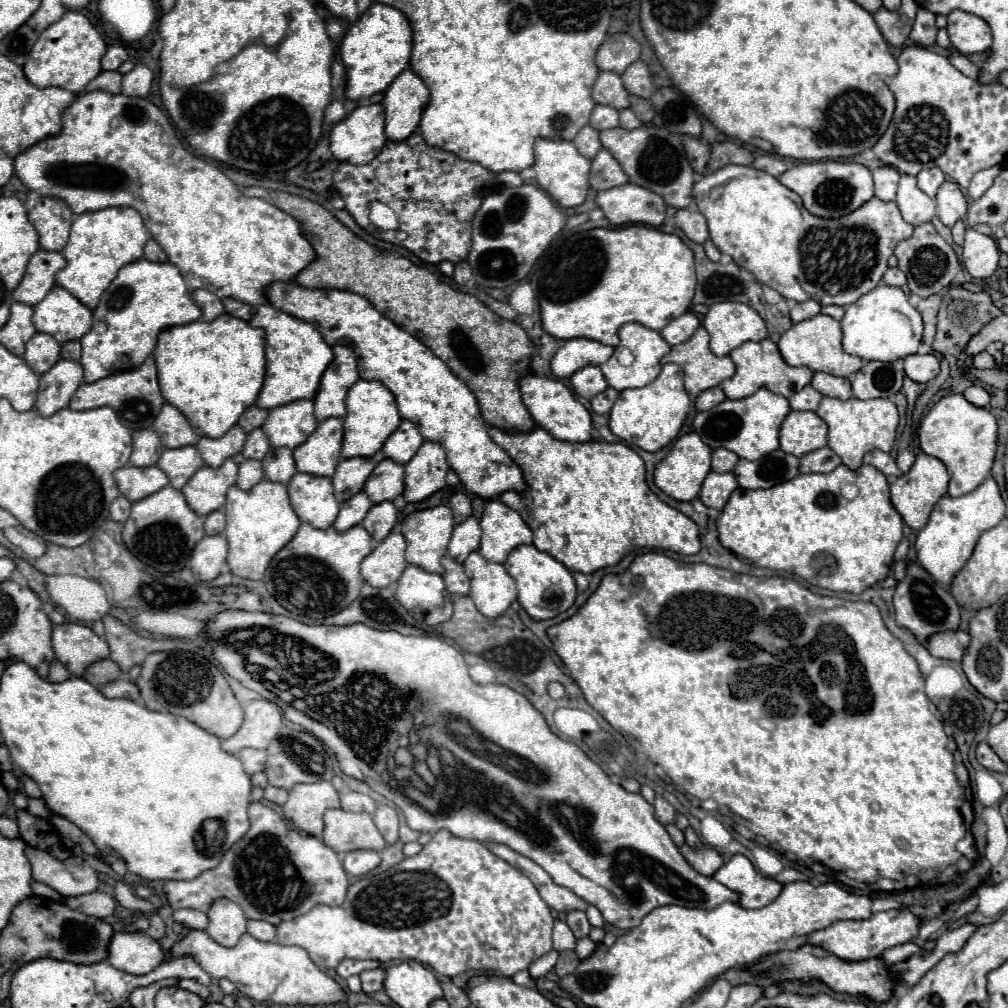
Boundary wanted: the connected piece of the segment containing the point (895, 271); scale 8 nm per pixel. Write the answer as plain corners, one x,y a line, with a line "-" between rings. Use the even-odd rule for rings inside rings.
889,268
885,272
885,276
883,276
883,282
891,284
891,286
905,286
907,278
905,278
905,274
899,268

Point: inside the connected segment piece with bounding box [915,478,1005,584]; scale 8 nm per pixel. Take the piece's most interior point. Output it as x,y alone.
944,544

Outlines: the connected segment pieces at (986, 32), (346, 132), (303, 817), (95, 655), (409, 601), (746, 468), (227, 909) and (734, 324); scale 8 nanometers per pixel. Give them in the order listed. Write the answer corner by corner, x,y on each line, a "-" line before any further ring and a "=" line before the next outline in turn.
955,10
949,14
947,32
951,44
963,54
983,54
991,48
991,28
989,24
969,12
=
381,104
355,108
331,130
331,152
341,162
367,164
385,144
385,112
=
331,782
295,784
289,790
289,798
283,804
285,818
299,830
321,836
323,834
323,812
339,806
339,794
=
63,622
53,628
55,658
73,674
81,676
89,664
107,658
107,642
89,626
=
407,566
397,582
395,598
403,608
415,616
421,624
437,626
447,622
453,614
453,602
445,590
445,582
439,574
425,572
419,566
=
775,450
755,462
739,460
733,474
741,488
771,488
799,474
799,458
=
227,898
215,900
207,916
209,916
207,934
221,946
235,946
241,934
245,934
247,930
245,928
247,918
243,914
243,908
233,900
227,900
=
741,302
713,304
703,318
703,328
711,336
711,352
715,356
727,356
747,340
767,338
763,318

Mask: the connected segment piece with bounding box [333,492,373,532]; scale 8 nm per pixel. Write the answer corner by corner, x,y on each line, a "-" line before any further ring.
365,492
355,494
351,500
343,502
341,512
339,512
339,516
337,516
337,520
335,520
333,526
343,532
343,530
353,528
355,524
361,524
371,506
373,506
373,504
371,504
371,500
369,500
369,496
367,496

